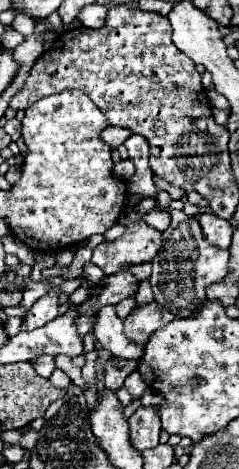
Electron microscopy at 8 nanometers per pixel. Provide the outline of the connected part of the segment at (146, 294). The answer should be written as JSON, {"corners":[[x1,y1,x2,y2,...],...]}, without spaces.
{"corners":[[145,280,145,282,141,282,139,284,139,290,137,290,137,296,135,296,135,306,139,308,139,306,145,306,145,304,149,304,149,302,153,302,153,294,151,294,151,286,149,284,149,280]]}

